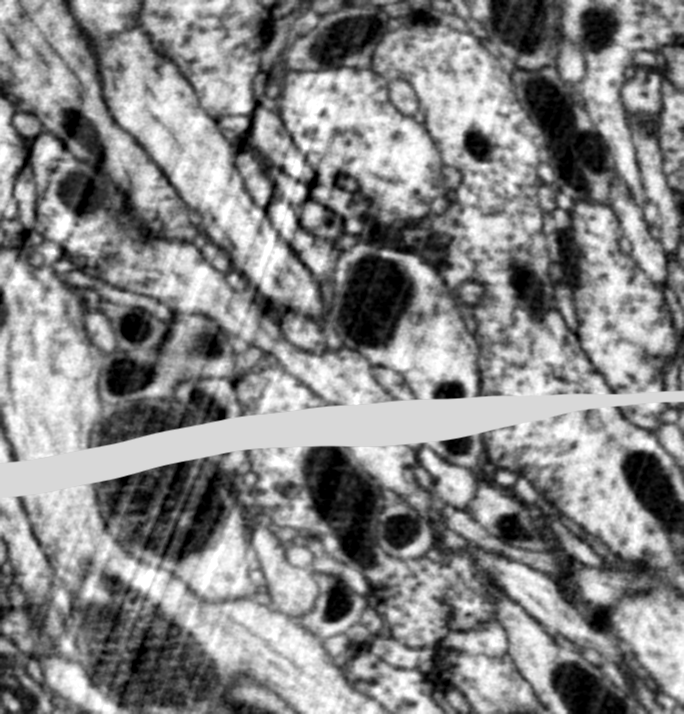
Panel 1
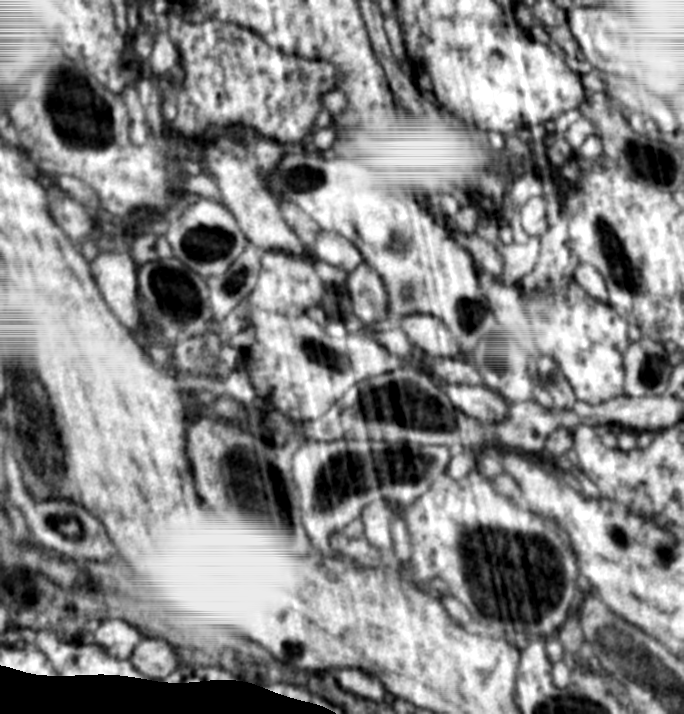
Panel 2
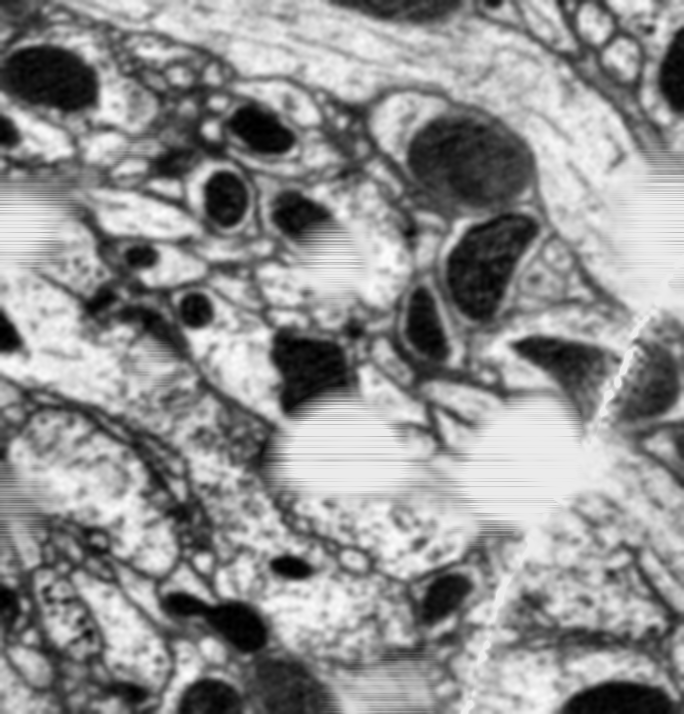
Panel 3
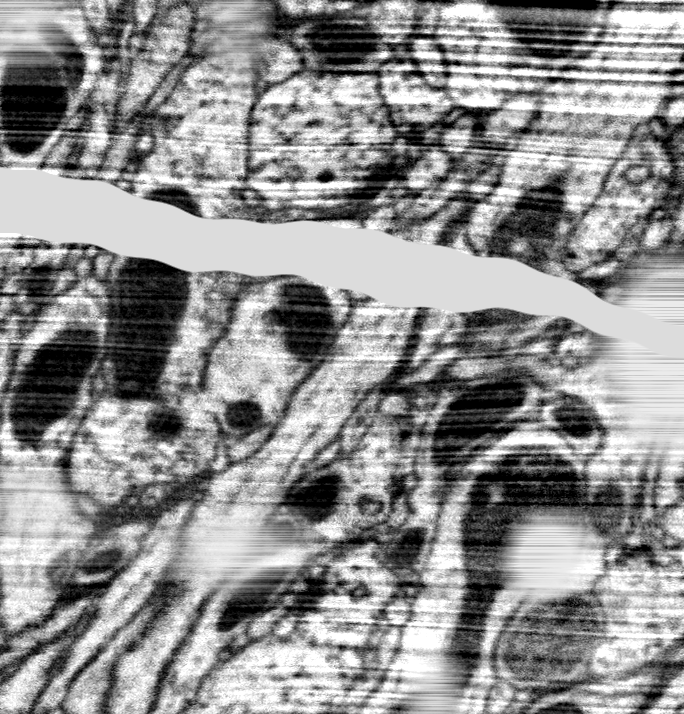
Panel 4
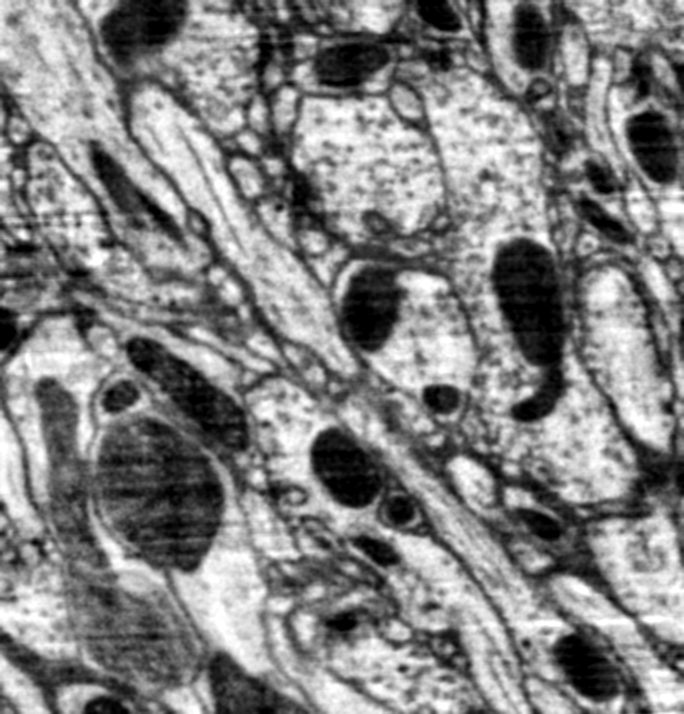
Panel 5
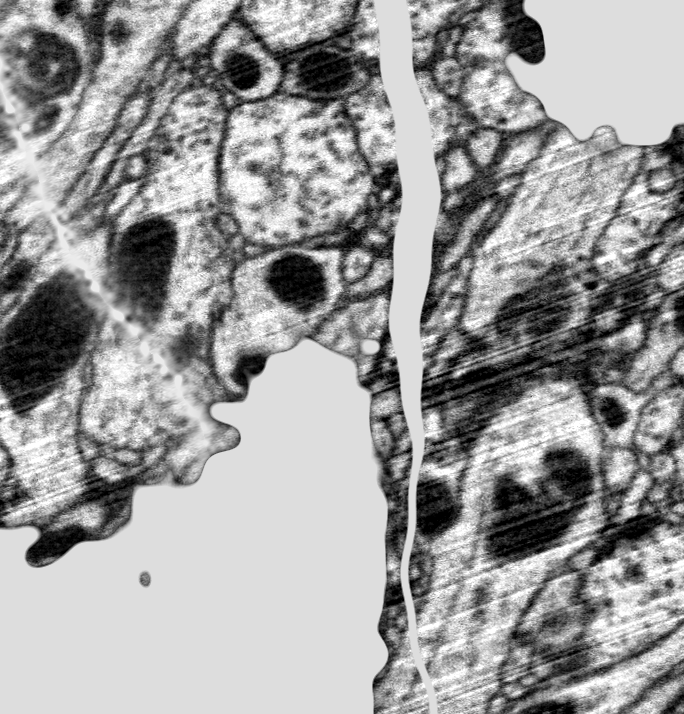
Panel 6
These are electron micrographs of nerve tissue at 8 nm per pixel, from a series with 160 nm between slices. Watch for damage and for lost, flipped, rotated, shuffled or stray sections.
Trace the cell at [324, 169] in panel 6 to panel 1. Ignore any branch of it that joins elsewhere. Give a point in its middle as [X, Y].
[400, 171]

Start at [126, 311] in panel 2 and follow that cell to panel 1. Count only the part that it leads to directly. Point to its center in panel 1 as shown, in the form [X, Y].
[294, 590]

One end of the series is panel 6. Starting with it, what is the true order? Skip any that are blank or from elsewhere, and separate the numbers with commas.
6, 4, 5, 1, 3, 2

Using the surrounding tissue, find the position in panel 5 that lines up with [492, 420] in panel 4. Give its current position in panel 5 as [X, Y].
[184, 394]

